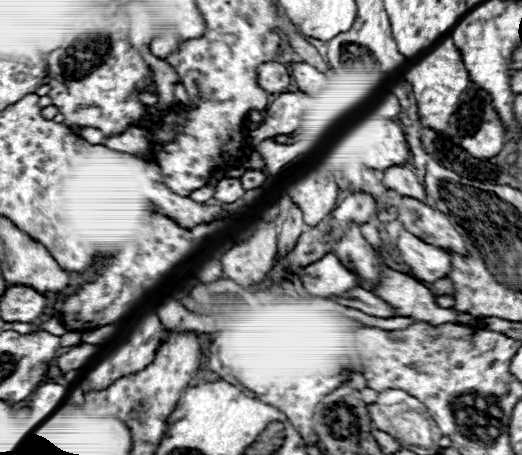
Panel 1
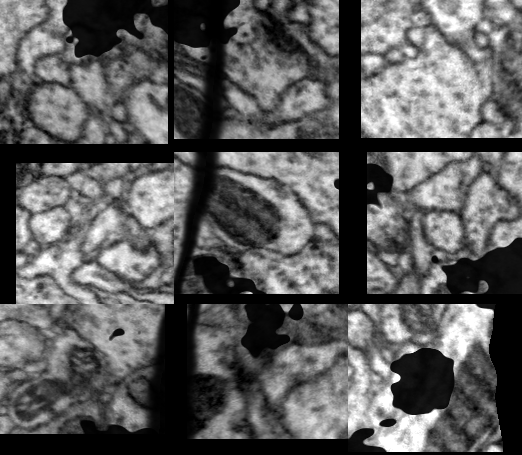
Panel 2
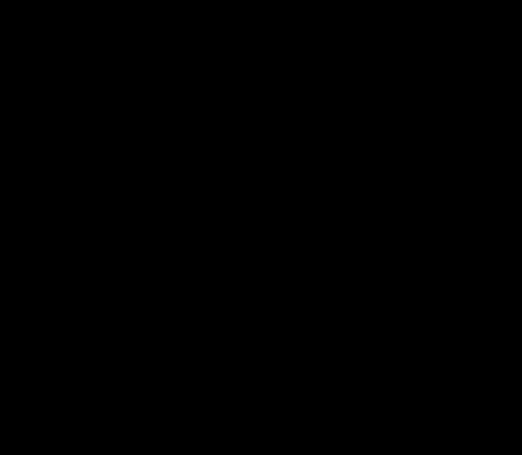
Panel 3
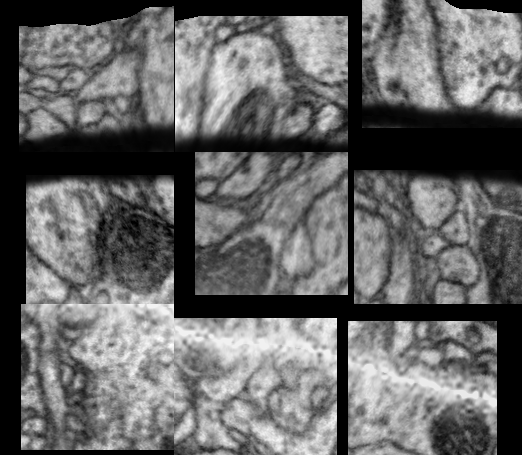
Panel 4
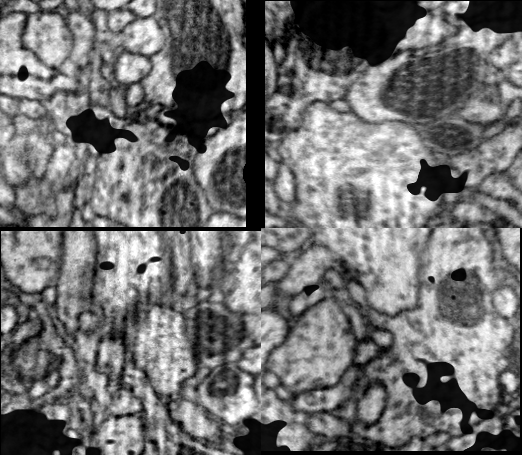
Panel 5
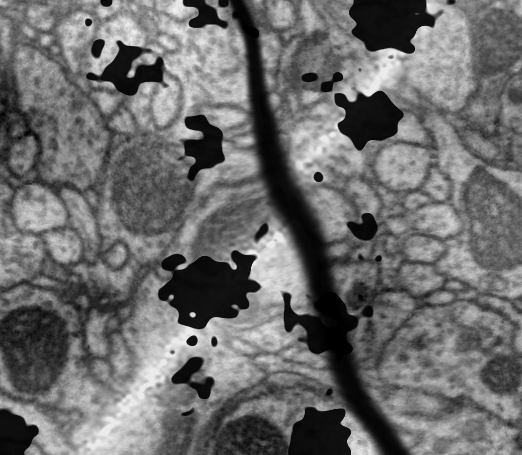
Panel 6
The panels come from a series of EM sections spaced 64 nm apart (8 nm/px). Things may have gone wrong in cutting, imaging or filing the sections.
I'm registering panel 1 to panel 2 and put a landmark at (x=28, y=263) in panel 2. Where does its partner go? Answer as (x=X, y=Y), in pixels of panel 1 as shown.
(x=439, y=306)

